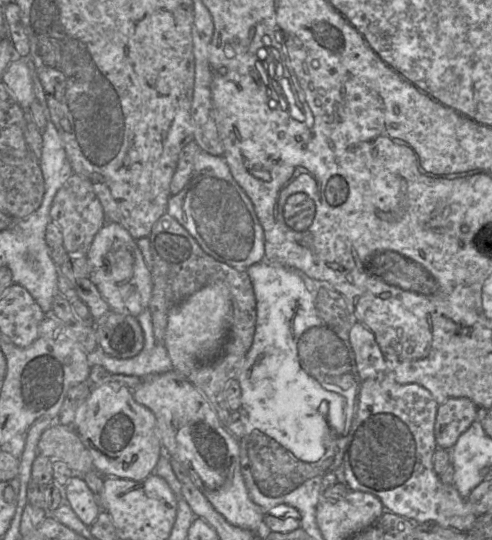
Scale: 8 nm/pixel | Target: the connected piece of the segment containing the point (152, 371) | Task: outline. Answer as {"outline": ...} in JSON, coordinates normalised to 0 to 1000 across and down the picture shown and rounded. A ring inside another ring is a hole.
{"outline":[[[303,570],[293,572],[278,585],[278,593],[293,619],[293,643],[283,656],[256,665],[234,663],[213,656],[201,667],[201,676],[230,693],[283,700],[329,693],[350,685],[350,670],[335,641],[315,626]]]}

